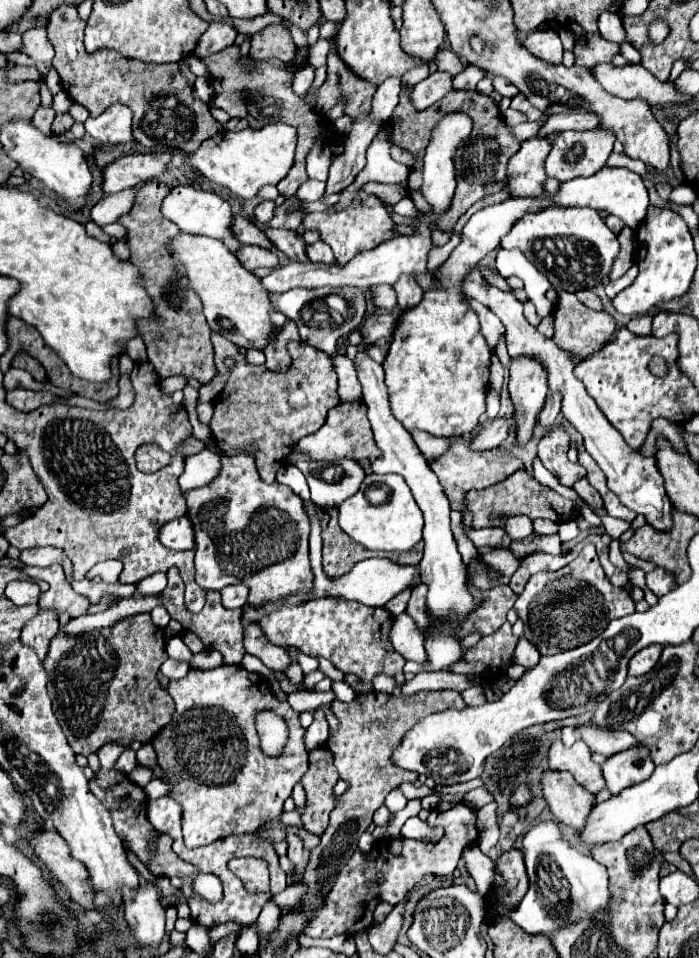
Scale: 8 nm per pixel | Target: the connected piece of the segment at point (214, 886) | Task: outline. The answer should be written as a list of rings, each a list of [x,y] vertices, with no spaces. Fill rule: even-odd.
[[[202,874],[196,878],[194,882],[194,892],[200,894],[202,898],[206,898],[208,902],[218,902],[222,900],[222,886],[220,880],[216,876],[210,874]]]

